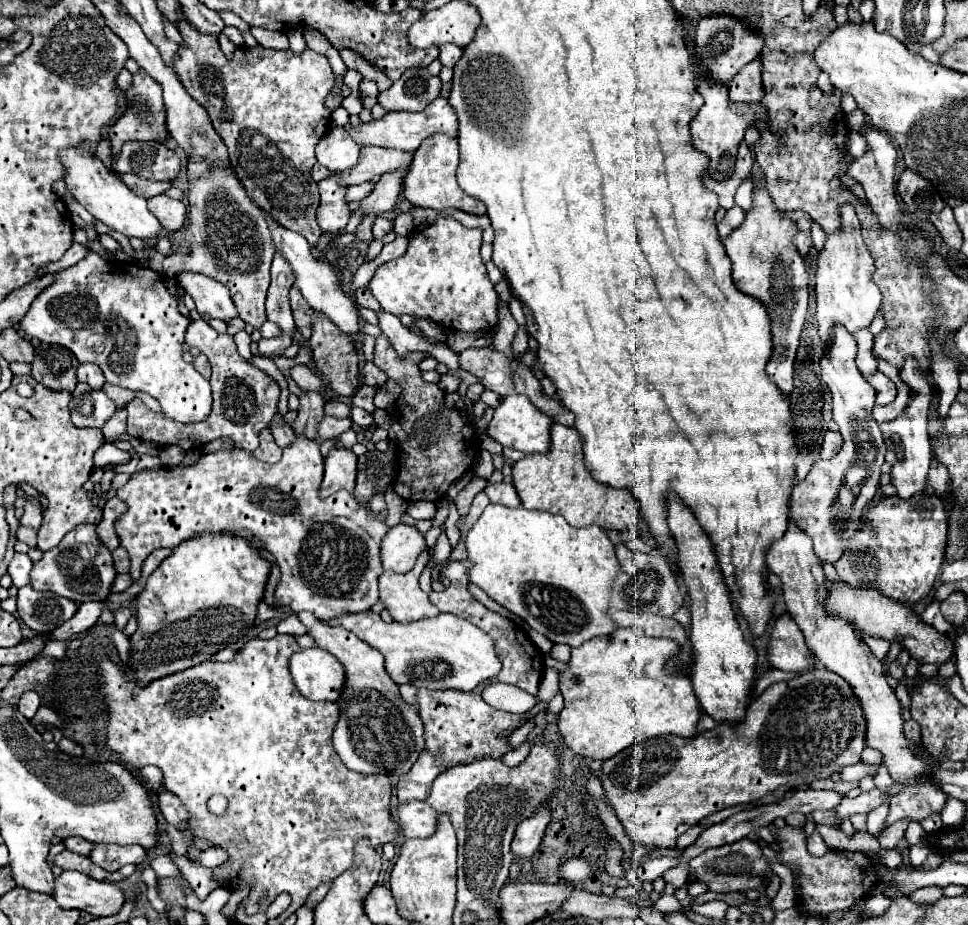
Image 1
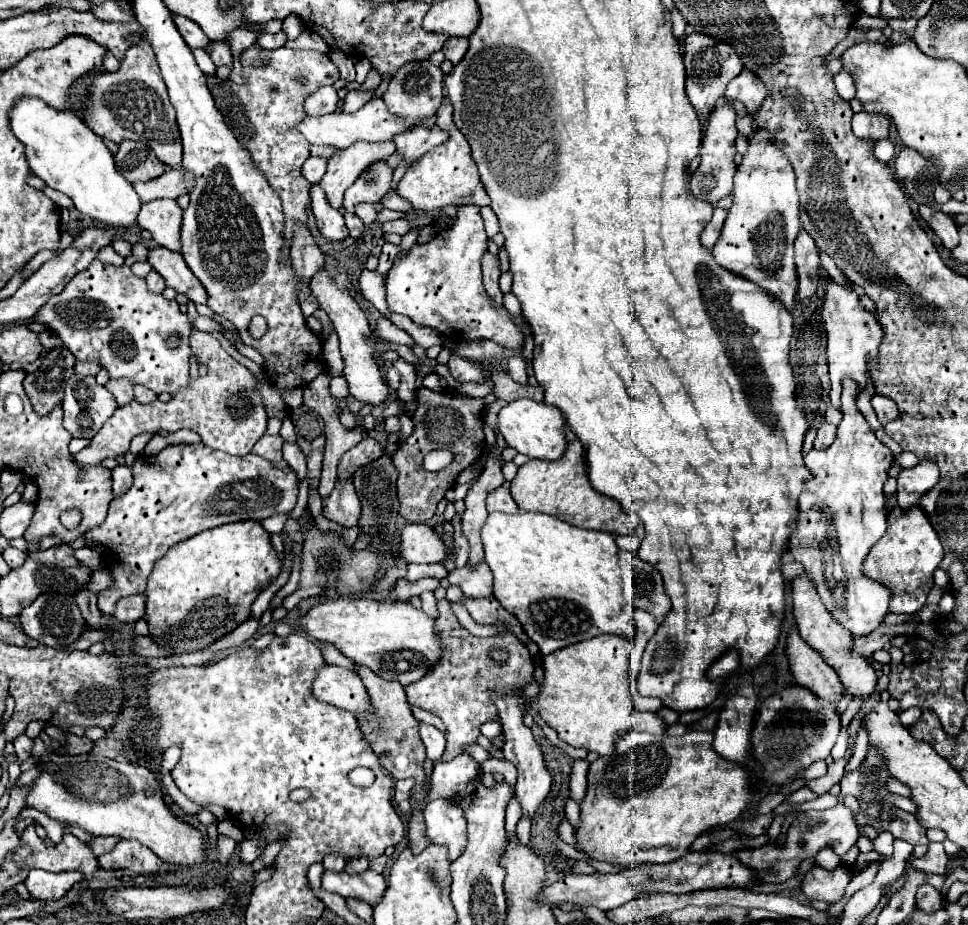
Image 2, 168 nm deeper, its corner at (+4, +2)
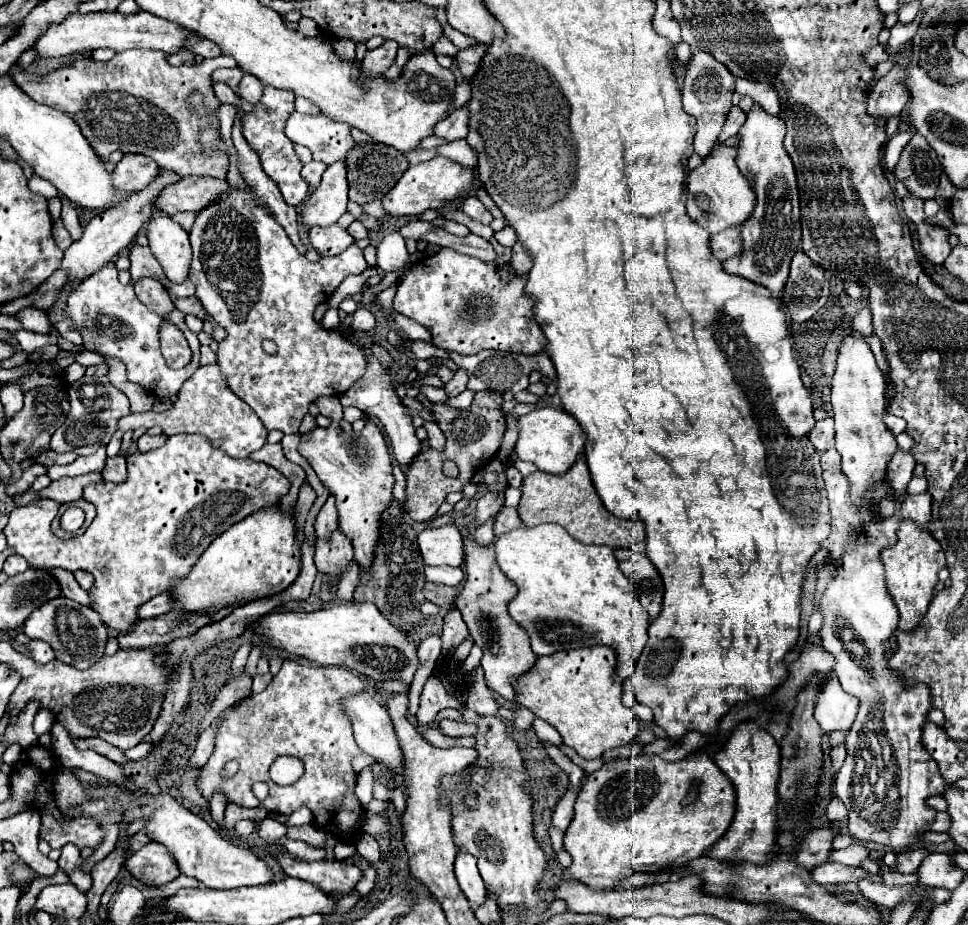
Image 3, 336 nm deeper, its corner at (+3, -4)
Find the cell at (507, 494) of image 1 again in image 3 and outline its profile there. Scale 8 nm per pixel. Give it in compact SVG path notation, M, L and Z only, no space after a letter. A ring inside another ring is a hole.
M503 508L495 520L495 538L503 536L503 534L507 534L519 526L521 526L521 520L519 520L517 510L515 508Z

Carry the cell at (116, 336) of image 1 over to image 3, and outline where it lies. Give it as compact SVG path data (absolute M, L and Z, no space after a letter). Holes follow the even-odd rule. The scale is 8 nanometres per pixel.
M113 262L105 264L101 270L97 270L93 276L89 276L85 282L79 284L79 288L67 298L65 314L69 318L73 318L79 334L83 336L83 344L87 350L121 358L127 366L127 380L143 386L153 396L159 396L159 398L175 396L181 390L183 382L187 378L191 378L193 372L199 368L199 346L201 344L199 344L197 336L187 328L185 314L179 310L173 310L167 316L159 316L157 312L149 310L135 296L133 284L123 286L119 282L117 268ZM165 320L169 320L179 330L183 330L183 334L191 346L191 352L193 352L191 362L181 370L169 368L165 364L161 348L159 348L159 330L165 324Z

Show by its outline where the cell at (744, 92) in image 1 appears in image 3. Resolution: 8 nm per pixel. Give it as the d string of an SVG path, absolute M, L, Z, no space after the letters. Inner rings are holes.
M737 78L737 88L735 92L739 96L749 96L753 98L753 102L761 104L765 108L765 112L777 116L781 112L781 100L775 92L775 88L771 84L763 84L763 82L755 82L755 80L745 80L745 78Z

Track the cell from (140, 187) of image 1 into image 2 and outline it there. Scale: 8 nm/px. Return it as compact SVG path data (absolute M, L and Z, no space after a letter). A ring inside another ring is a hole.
M168 170L160 178L148 180L148 182L134 182L134 190L138 192L142 202L154 200L154 198L178 198L182 194L188 194L192 190L192 174L186 170Z

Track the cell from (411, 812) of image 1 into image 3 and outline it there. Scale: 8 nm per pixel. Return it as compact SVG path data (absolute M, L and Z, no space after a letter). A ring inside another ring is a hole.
M459 850L455 860L455 874L463 894L473 904L473 908L483 906L487 900L487 886L477 870L477 860L473 860L473 856Z

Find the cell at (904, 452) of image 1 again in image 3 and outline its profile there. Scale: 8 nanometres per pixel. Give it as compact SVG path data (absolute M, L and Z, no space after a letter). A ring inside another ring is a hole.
M923 492L917 496L907 494L901 502L901 516L913 520L917 526L927 528L931 522L931 494Z

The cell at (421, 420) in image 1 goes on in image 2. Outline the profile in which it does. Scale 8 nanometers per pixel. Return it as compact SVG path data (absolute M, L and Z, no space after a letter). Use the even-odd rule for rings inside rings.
M428 388L418 390L416 398L418 406L412 414L414 432L408 436L396 454L392 456L392 462L398 470L398 500L400 500L400 514L408 522L428 522L434 516L436 504L444 498L444 494L454 486L458 474L472 466L484 452L484 432L482 432L482 400L460 396L460 394L444 394L434 392ZM430 450L450 450L454 454L452 464L440 472L426 472L422 470L422 458Z

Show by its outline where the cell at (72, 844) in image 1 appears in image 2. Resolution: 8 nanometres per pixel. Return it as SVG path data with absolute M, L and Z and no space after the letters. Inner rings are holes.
M92 838L92 840L88 842L88 846L92 848L92 852L94 852L96 856L100 856L100 854L106 854L108 850L112 850L112 846L116 846L118 840L120 840L120 838Z

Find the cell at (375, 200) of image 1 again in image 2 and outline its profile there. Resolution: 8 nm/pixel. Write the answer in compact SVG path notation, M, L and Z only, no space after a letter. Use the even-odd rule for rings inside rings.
M434 126L432 130L412 128L406 134L398 134L394 144L396 144L396 150L402 152L404 162L416 164L428 150L442 144L444 138L448 138L448 134L444 134L438 126Z

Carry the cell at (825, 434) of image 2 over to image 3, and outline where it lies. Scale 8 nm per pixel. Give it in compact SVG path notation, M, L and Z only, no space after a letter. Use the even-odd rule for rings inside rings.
M827 416L825 420L815 422L815 426L809 430L807 438L813 442L817 452L825 452L835 446L835 430L833 430L833 418Z

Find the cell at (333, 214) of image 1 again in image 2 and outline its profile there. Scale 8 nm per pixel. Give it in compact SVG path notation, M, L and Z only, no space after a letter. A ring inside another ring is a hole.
M312 184L310 188L310 198L312 198L312 212L316 218L316 226L322 236L328 240L340 242L348 236L348 228L344 224L342 214L330 206L328 198L324 198L324 190L320 184Z

